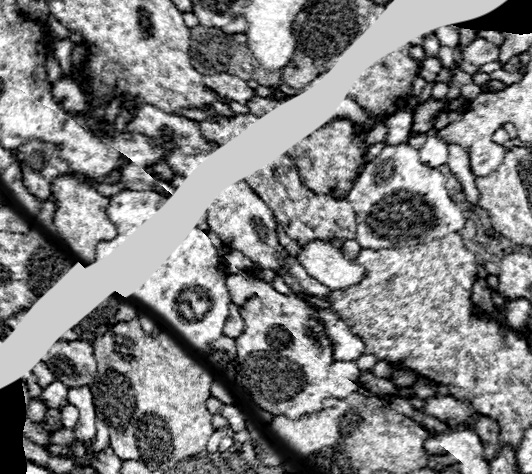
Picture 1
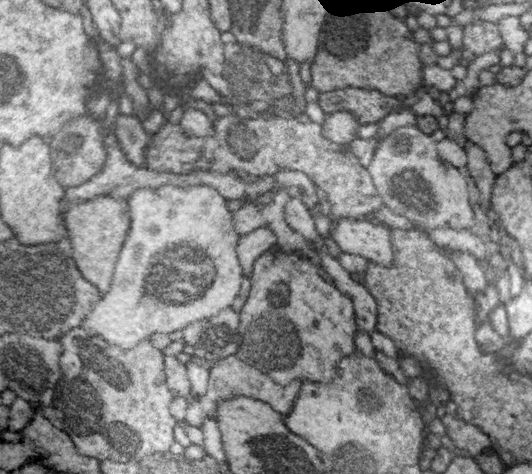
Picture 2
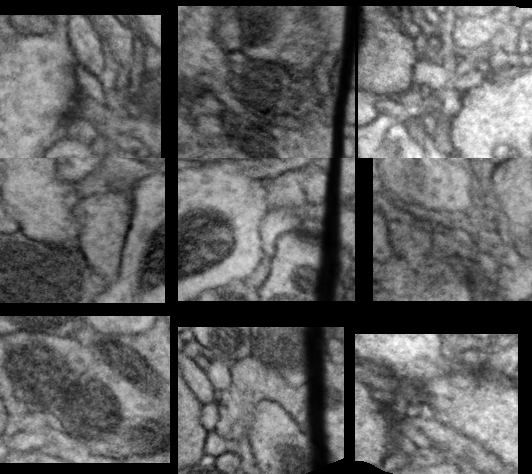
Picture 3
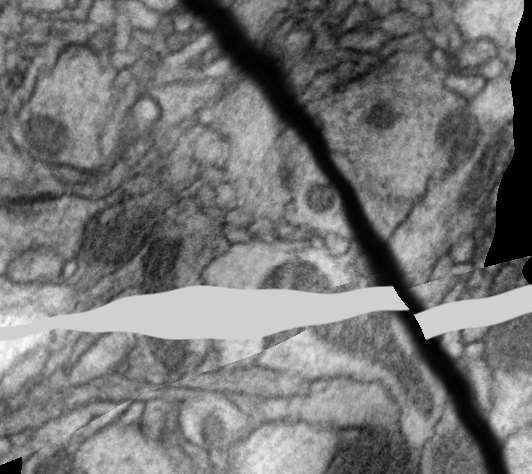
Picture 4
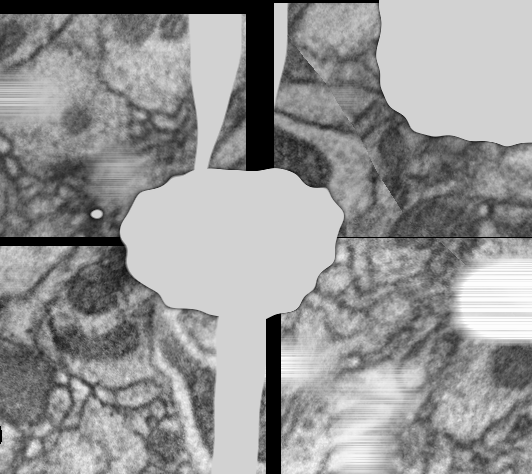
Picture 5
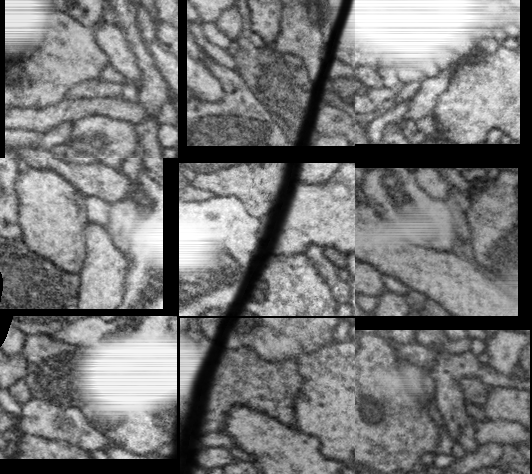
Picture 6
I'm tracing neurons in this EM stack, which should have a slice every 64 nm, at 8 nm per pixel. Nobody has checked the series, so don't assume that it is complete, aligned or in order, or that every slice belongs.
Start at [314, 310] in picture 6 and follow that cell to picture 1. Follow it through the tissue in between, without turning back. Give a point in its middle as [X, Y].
[292, 360]

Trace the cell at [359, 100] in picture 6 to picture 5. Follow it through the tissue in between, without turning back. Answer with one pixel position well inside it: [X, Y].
[332, 418]

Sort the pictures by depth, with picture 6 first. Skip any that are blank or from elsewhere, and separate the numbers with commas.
6, 4, 5, 3, 2, 1

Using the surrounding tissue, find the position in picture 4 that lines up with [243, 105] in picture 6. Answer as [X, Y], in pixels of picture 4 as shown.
[134, 273]

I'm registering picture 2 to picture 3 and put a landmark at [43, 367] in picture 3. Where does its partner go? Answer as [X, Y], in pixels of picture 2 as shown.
[36, 368]

